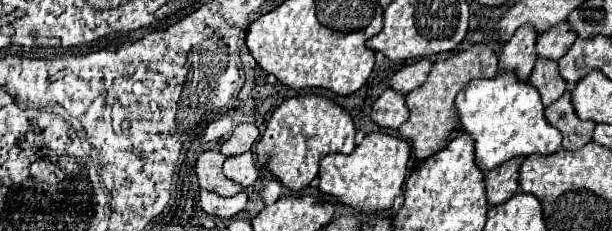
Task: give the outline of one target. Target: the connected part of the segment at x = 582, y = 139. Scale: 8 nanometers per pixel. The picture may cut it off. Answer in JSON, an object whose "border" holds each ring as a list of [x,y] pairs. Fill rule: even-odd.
{"border":[[[569,90],[551,106],[545,108],[545,118],[549,124],[553,124],[563,134],[563,148],[565,150],[577,150],[585,146],[593,138],[595,122],[585,122],[577,118],[577,112],[573,110],[573,104],[569,102]]]}

